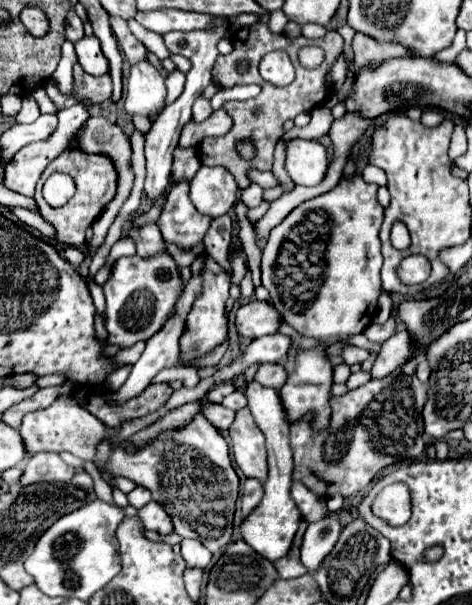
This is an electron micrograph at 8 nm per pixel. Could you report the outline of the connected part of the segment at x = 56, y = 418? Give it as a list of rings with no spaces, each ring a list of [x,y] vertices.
[[[59,398],[45,410],[26,414],[19,428],[23,444],[25,444],[27,458],[35,456],[37,452],[55,452],[55,454],[71,452],[71,454],[75,454],[87,465],[84,468],[93,479],[96,496],[111,504],[111,502],[114,503],[111,487],[101,478],[99,471],[92,462],[93,454],[95,454],[93,446],[105,436],[105,430],[107,430],[107,426],[101,424],[101,420],[97,420],[89,410],[81,408],[75,398]]]

